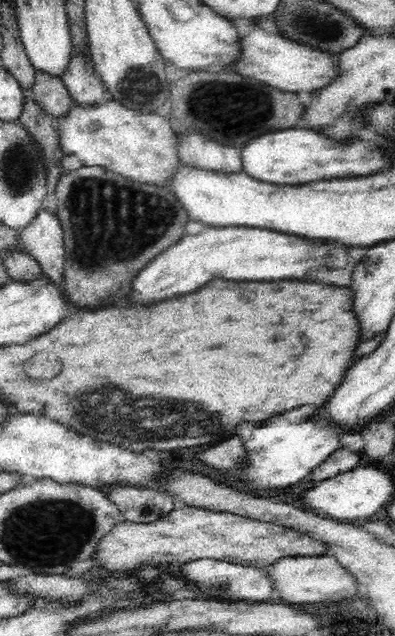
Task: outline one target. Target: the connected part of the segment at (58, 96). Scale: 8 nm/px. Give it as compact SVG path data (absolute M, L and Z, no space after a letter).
M36 71L35 83L31 87L30 93L35 102L48 115L53 115L56 118L62 117L74 103L61 77L43 71Z

